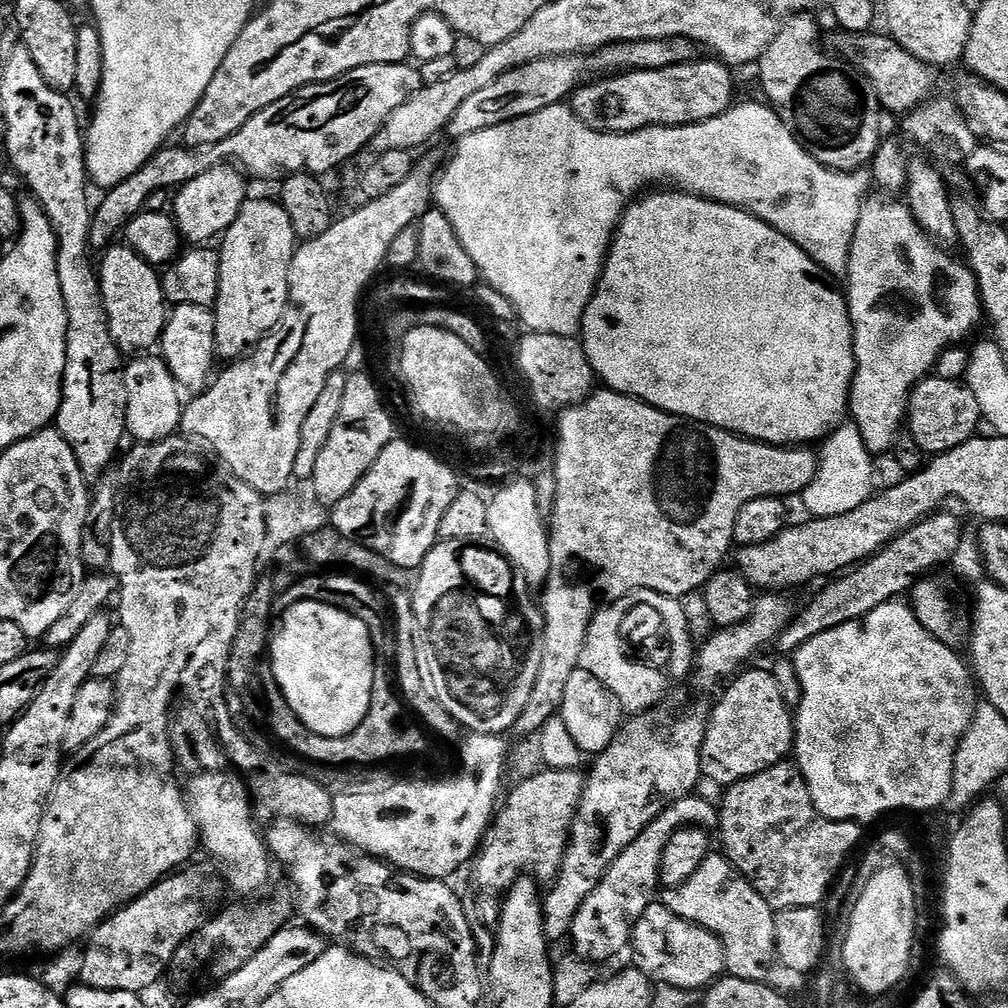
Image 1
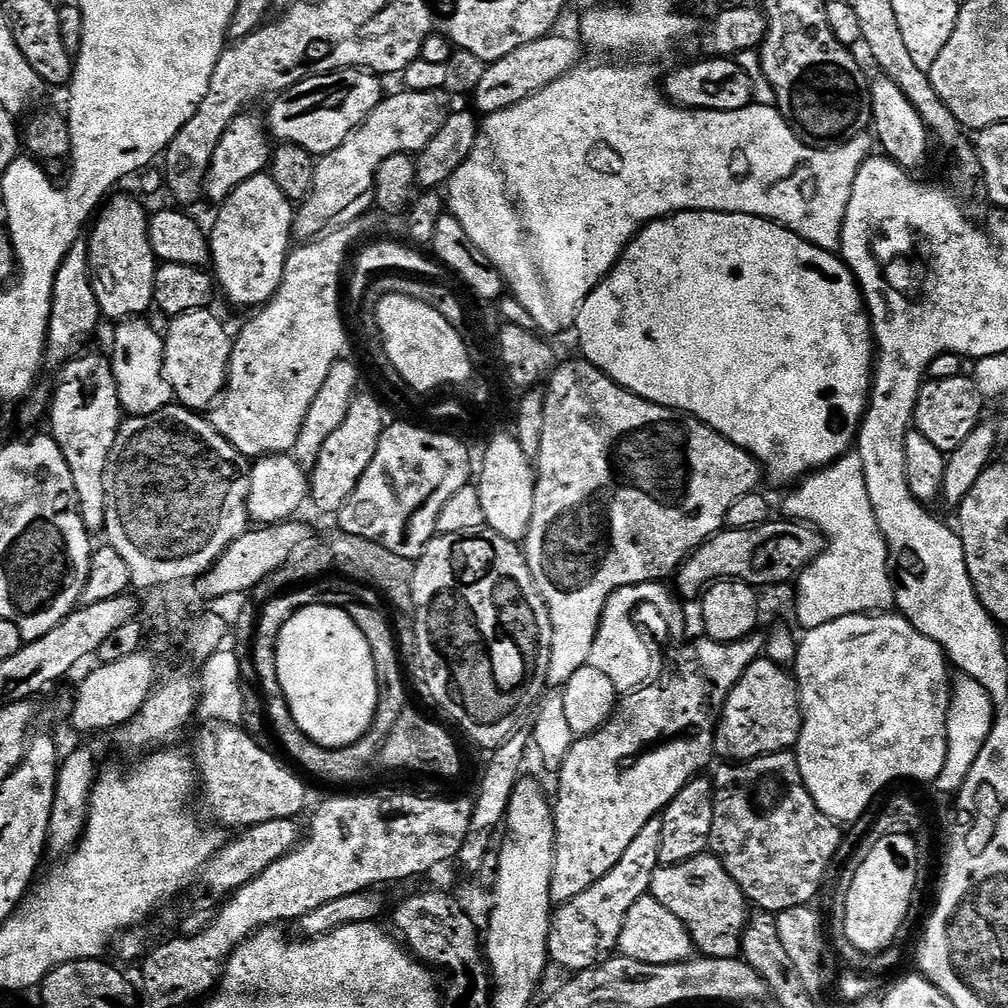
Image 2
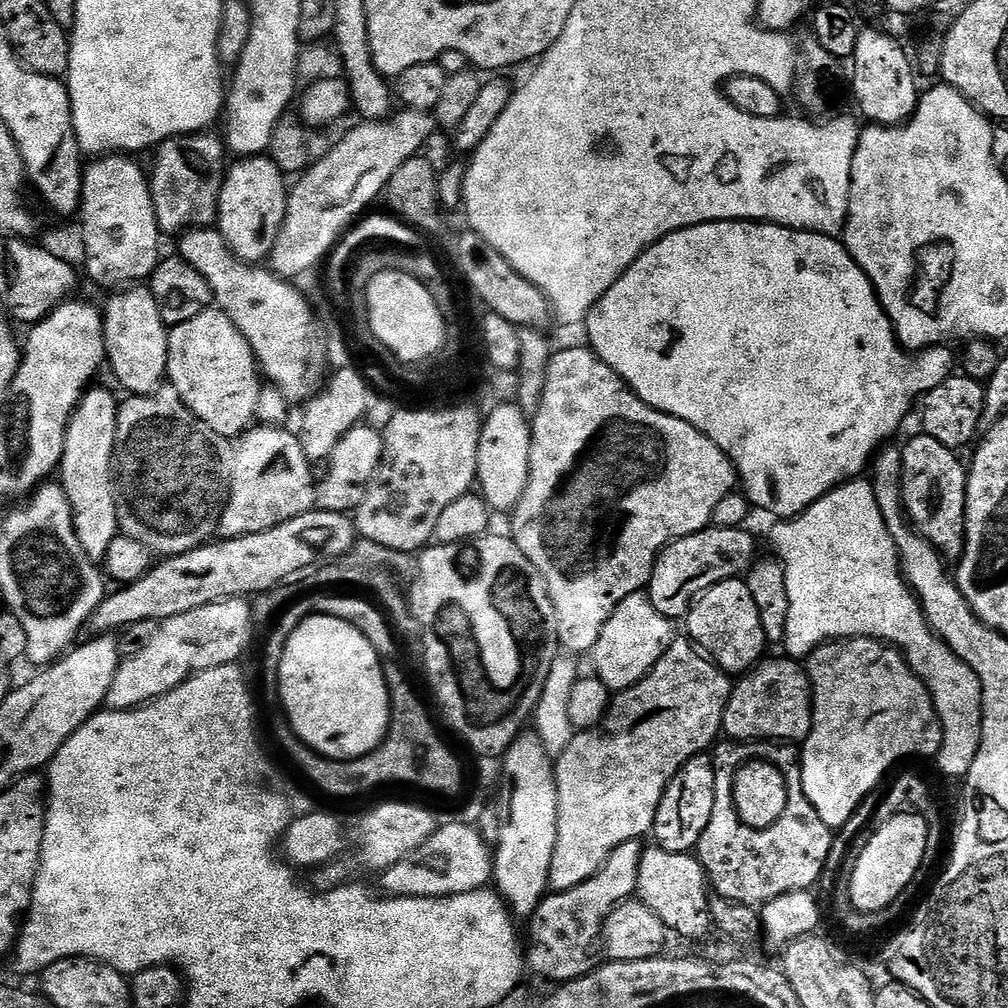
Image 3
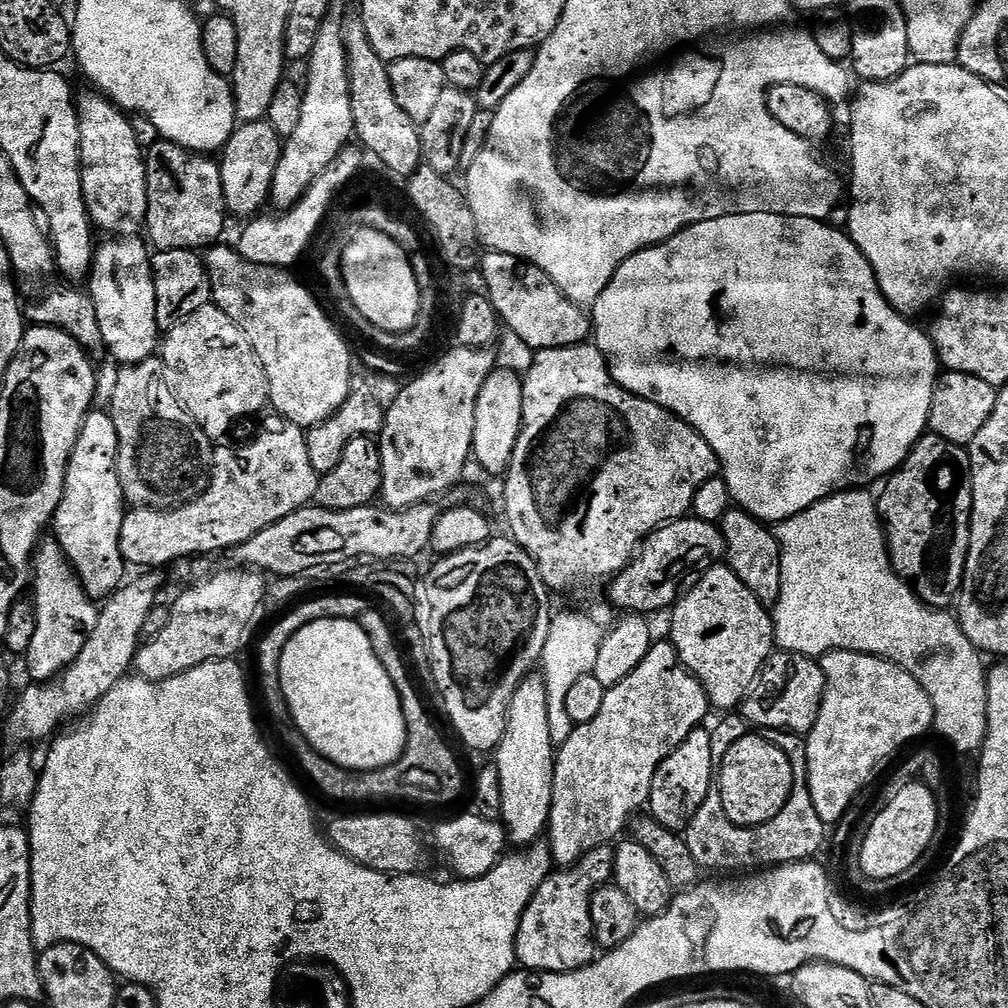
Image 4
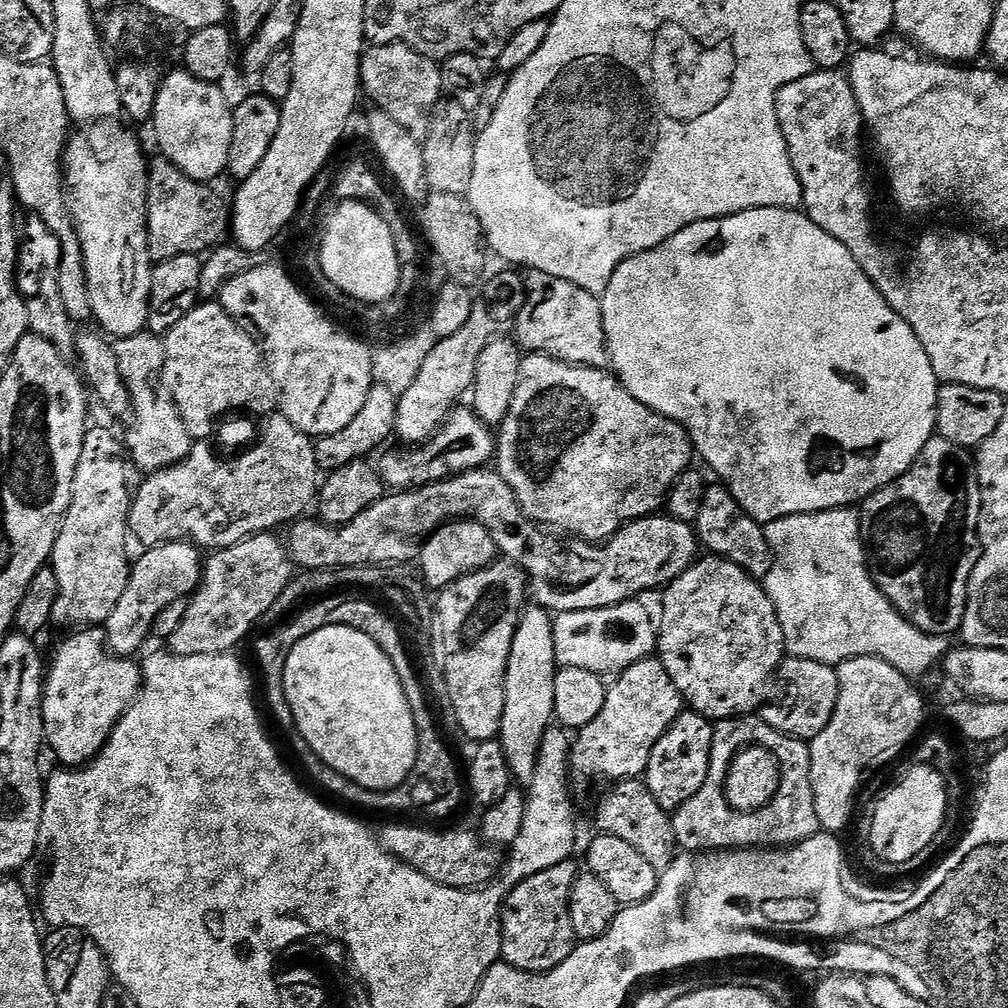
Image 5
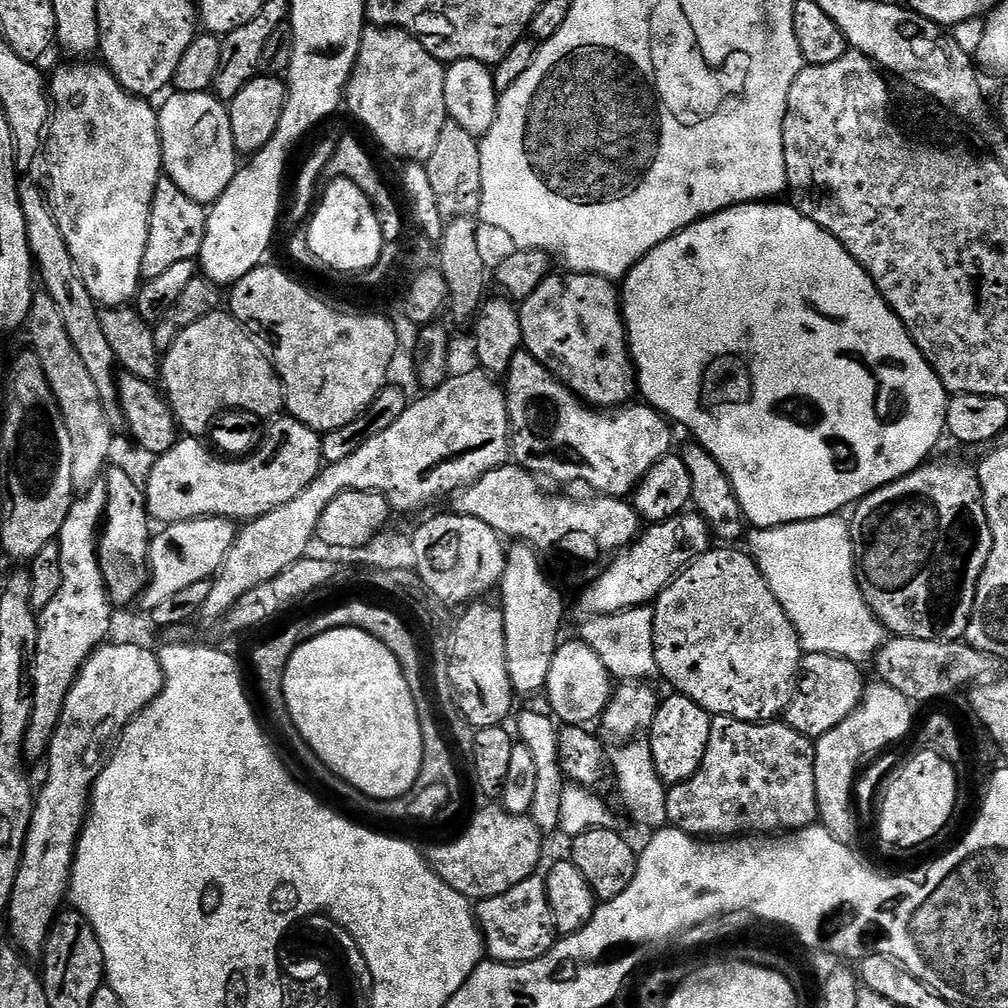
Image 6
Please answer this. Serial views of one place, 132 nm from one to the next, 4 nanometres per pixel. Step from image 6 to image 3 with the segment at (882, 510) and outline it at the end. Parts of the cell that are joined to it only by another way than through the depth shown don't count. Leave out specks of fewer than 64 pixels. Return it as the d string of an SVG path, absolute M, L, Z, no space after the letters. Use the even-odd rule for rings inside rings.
M917 434L902 448L902 494L904 511L920 535L941 550L963 549L964 507L968 489L968 468L953 449L934 438Z

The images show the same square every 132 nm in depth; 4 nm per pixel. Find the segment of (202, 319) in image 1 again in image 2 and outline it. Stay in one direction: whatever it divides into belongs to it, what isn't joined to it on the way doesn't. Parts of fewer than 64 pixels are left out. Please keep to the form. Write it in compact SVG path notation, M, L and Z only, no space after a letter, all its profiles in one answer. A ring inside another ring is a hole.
M203 308L202 310L194 310L193 312L187 312L186 314L175 317L175 319L173 319L171 323L169 323L172 325L169 326L168 332L166 331L166 335L164 336L164 373L166 374L166 378L168 379L170 386L172 387L172 395L177 401L179 401L181 405L183 405L183 407L193 410L211 409L213 405L215 405L217 401L221 399L222 393L225 391L226 385L228 383L228 363L230 362L230 358L232 357L232 342L234 336L231 331L228 333L227 330L224 329L223 322L220 321L214 313L215 311Z

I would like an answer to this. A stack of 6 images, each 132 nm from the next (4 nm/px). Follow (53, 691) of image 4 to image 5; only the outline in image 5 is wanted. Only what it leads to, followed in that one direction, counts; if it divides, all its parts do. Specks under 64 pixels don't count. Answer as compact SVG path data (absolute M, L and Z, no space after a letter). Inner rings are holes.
M179 540L173 544L160 544L141 553L131 565L126 594L118 598L118 606L114 606L114 614L110 614L106 625L107 647L121 658L135 657L144 639L152 636L154 618L158 618L170 602L191 597L204 575L201 549L191 542Z

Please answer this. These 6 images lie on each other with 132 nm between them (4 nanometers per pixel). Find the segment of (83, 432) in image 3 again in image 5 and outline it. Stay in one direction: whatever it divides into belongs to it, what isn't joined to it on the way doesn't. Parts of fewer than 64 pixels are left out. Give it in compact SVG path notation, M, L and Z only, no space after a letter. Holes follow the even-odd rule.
M89 427L82 442L82 458L78 458L78 470L74 474L72 501L54 542L50 561L59 590L51 617L56 624L73 624L71 627L76 630L107 625L110 614L114 614L114 606L118 606L118 598L126 594L130 571L128 515L132 509L133 493L130 488L128 492L128 472L124 469L123 460L126 460L126 448L121 437L119 440L108 428Z

